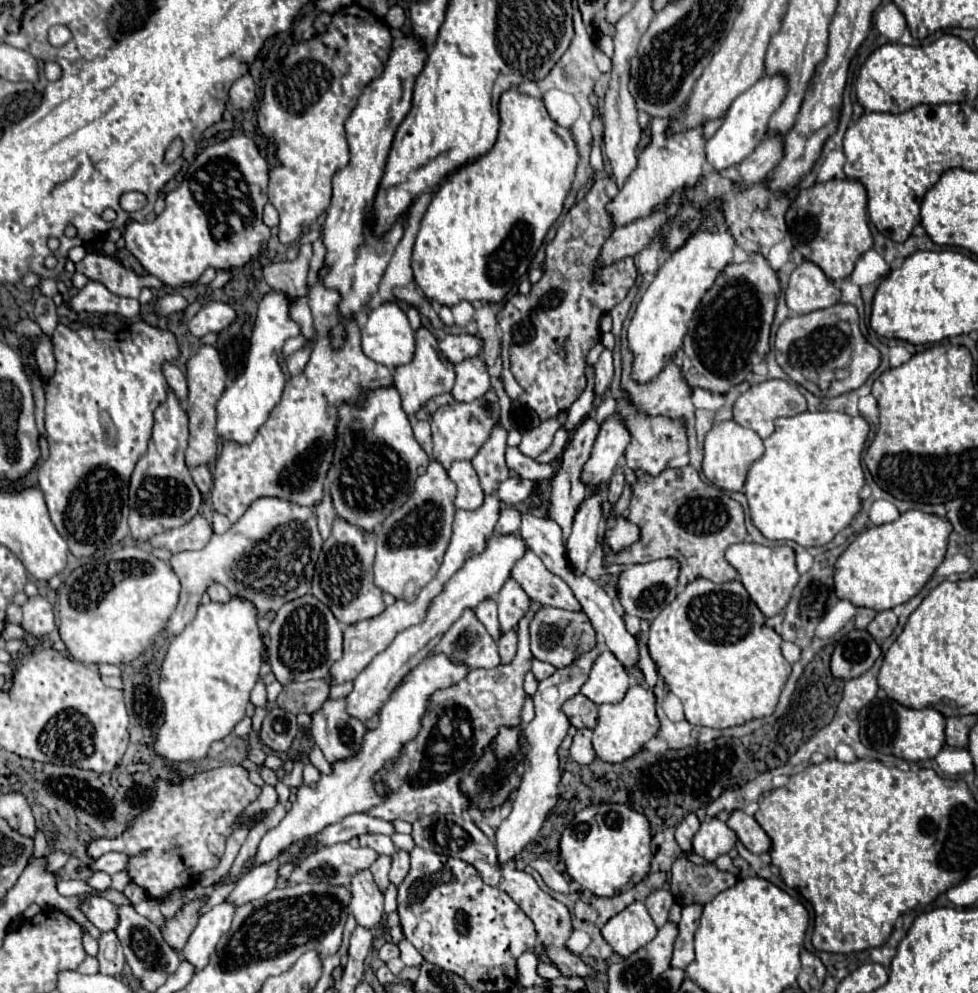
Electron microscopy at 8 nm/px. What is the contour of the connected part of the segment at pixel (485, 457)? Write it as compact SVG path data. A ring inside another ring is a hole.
M497 422L495 430L491 430L489 440L471 460L485 494L493 494L497 486L509 478L509 468L505 466L505 448L507 448L505 440L507 440L507 430L501 426L501 422Z

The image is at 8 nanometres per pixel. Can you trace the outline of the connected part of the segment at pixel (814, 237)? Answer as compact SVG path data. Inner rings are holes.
M829 180L801 190L787 210L787 226L795 248L805 260L817 264L829 280L849 278L855 262L873 246L867 222L867 194L855 180Z

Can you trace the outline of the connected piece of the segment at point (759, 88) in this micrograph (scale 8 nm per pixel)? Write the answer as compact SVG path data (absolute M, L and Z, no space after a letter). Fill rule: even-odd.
M763 76L755 86L751 86L739 98L735 98L735 102L731 104L731 108L727 110L727 114L723 118L721 128L705 144L707 162L717 172L745 160L759 146L759 142L763 138L767 138L767 122L769 122L771 114L779 108L781 100L785 98L785 92L787 92L787 80L783 76Z

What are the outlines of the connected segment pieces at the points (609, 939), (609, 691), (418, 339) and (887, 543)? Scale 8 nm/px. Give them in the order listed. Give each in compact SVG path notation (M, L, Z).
M633 902L623 912L613 916L603 928L601 934L605 942L619 956L627 958L647 942L651 942L657 934L657 926L653 924L643 902Z
M605 650L593 662L593 668L581 688L581 694L585 694L595 704L605 704L619 702L627 690L629 674L621 666L621 662L609 650Z
M425 326L415 330L415 346L417 346L415 358L409 364L397 366L393 370L393 382L401 394L403 410L409 416L413 416L429 398L449 392L455 382L455 364L447 362L447 358L443 358L443 354L439 354L439 342Z
M907 510L895 522L863 530L835 562L835 594L853 606L891 610L913 598L943 562L951 524L945 518Z

